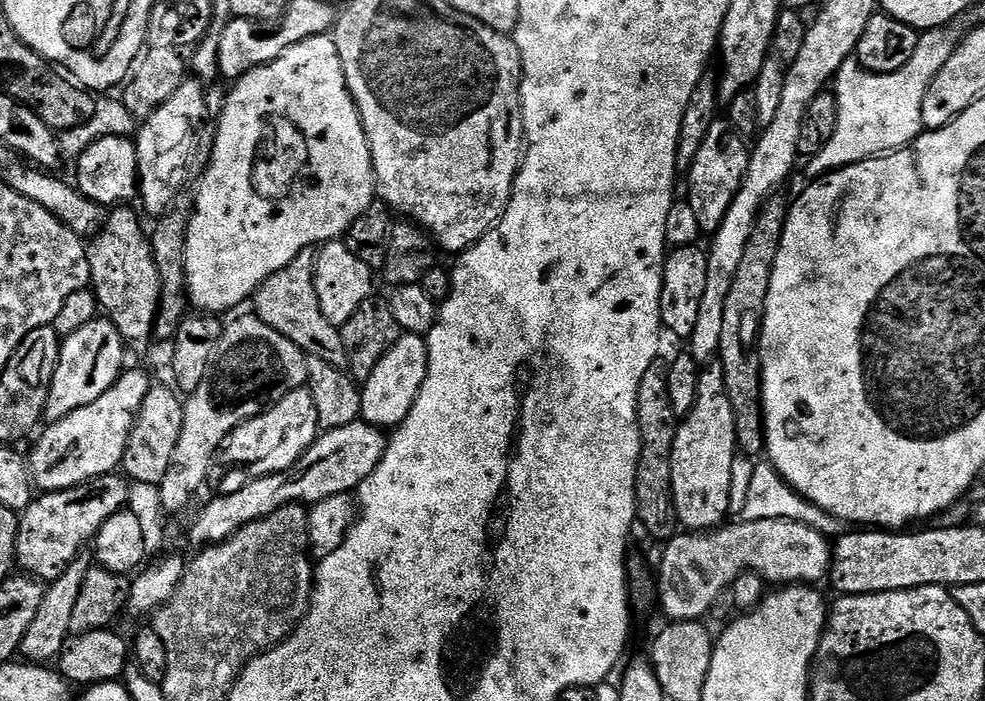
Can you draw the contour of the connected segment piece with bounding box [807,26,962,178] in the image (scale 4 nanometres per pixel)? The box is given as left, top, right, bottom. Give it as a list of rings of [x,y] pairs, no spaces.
[[[956,26],[925,31],[918,42],[918,50],[914,50],[914,58],[910,58],[902,70],[894,70],[890,74],[867,72],[854,58],[844,63],[834,77],[838,126],[834,130],[834,138],[826,142],[817,156],[807,161],[809,177],[819,178],[838,168],[908,147],[924,128],[922,98],[961,39],[962,32]]]

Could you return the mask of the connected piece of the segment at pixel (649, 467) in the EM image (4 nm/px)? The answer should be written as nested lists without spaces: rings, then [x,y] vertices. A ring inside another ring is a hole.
[[[658,358],[642,374],[642,382],[638,386],[638,406],[636,417],[640,427],[640,457],[638,458],[638,470],[636,471],[636,519],[639,527],[644,527],[654,539],[659,542],[667,542],[677,535],[678,521],[676,511],[672,505],[672,451],[674,450],[674,438],[678,427],[678,417],[670,406],[670,394],[668,393],[668,364]]]

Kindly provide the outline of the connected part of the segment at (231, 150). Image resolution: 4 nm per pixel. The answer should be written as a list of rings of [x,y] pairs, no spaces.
[[[331,35],[311,36],[285,50],[273,64],[263,64],[261,68],[250,70],[241,80],[231,85],[227,100],[223,101],[220,112],[220,125],[214,131],[212,141],[212,157],[207,168],[199,177],[200,189],[195,189],[196,208],[192,212],[192,221],[188,227],[186,238],[186,282],[188,298],[193,309],[204,314],[225,314],[231,308],[244,304],[255,297],[257,290],[282,266],[294,262],[298,254],[307,248],[315,249],[330,240],[338,240],[348,231],[354,218],[366,210],[372,201],[377,199],[376,175],[372,169],[370,146],[352,100],[352,92],[346,86],[346,78],[342,70],[342,62],[338,58],[338,46]]]

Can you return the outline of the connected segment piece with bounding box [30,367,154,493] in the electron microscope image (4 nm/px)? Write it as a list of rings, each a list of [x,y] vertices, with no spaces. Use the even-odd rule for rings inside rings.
[[[129,367],[90,406],[66,414],[66,418],[53,420],[39,433],[40,441],[30,455],[32,483],[41,493],[61,492],[99,476],[113,475],[123,465],[124,451],[136,425],[136,415],[146,402],[146,394],[153,388],[153,381],[138,369]],[[44,432],[44,433],[43,433]]]

